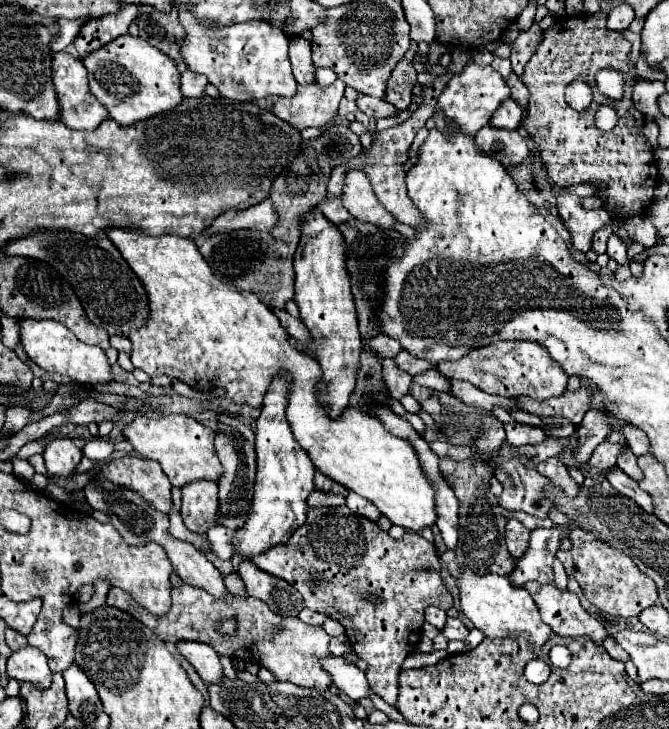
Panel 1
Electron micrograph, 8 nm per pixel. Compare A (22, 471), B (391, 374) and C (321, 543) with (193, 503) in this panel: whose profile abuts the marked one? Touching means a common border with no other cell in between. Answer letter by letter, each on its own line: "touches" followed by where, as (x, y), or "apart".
A: apart
B: apart
C: apart

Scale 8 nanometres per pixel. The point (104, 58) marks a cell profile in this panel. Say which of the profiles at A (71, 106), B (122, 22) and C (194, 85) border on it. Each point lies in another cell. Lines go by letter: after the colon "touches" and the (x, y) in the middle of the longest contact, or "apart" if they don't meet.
A: touches (90, 89)
B: touches (104, 45)
C: touches (180, 84)

